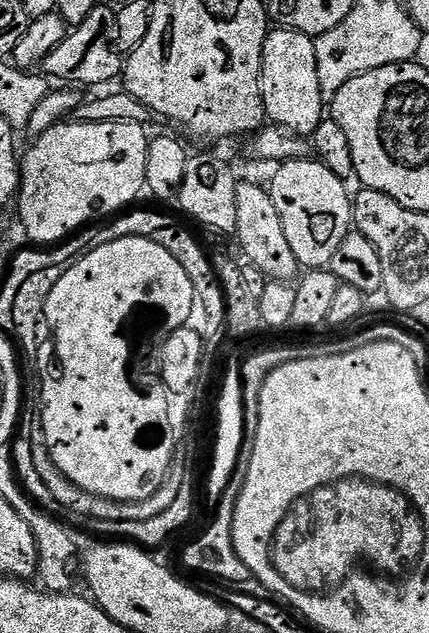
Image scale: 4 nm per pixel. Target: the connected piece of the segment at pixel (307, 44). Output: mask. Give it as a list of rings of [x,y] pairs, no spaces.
[[[273,28],[269,32],[262,51],[262,67],[260,68],[260,94],[264,100],[264,116],[273,126],[287,129],[298,137],[311,138],[318,123],[326,117],[326,98],[318,87],[318,59],[316,43],[302,31]]]

